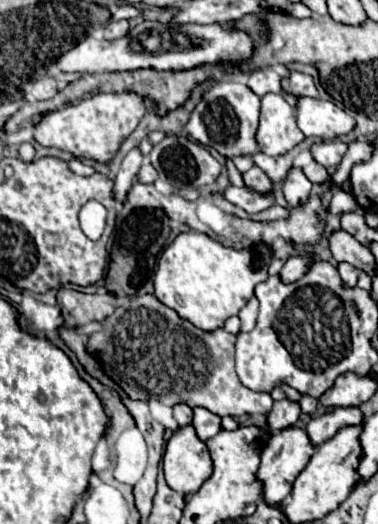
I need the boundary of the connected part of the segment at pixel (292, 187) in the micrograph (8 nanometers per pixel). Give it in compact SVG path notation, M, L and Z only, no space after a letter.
M291 166L291 170L287 172L285 184L283 184L283 194L289 206L297 206L301 202L307 200L307 196L311 194L313 184L309 182L309 178L303 174L303 170L299 166Z

